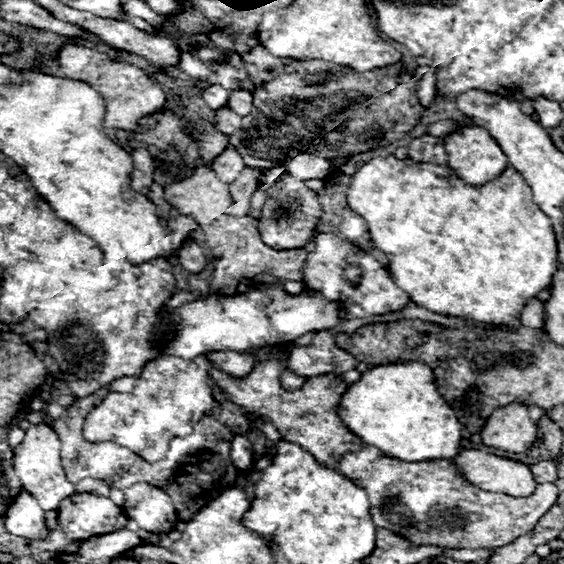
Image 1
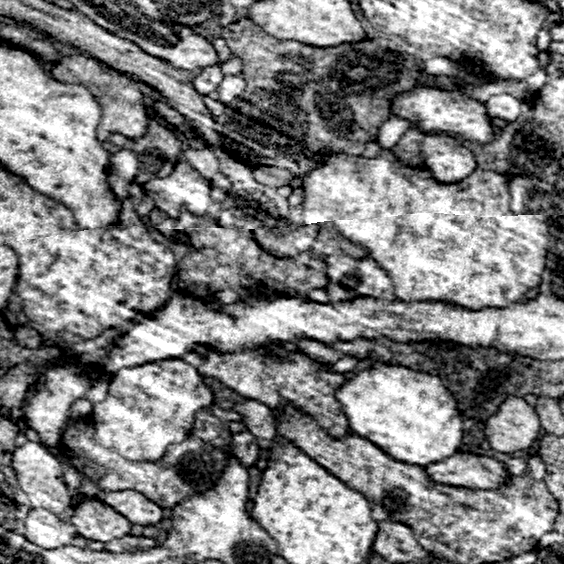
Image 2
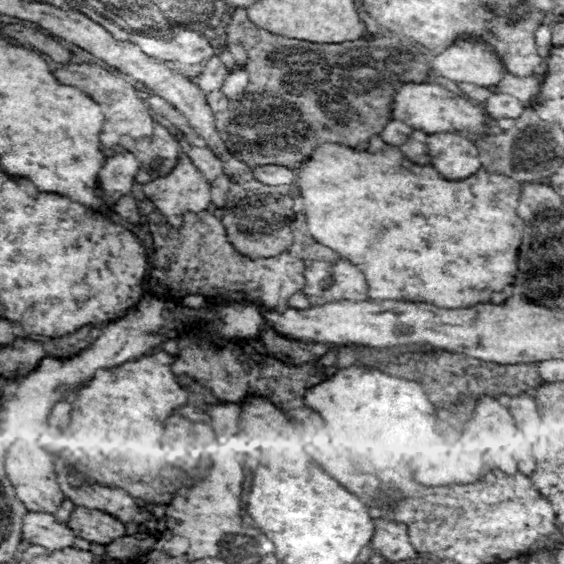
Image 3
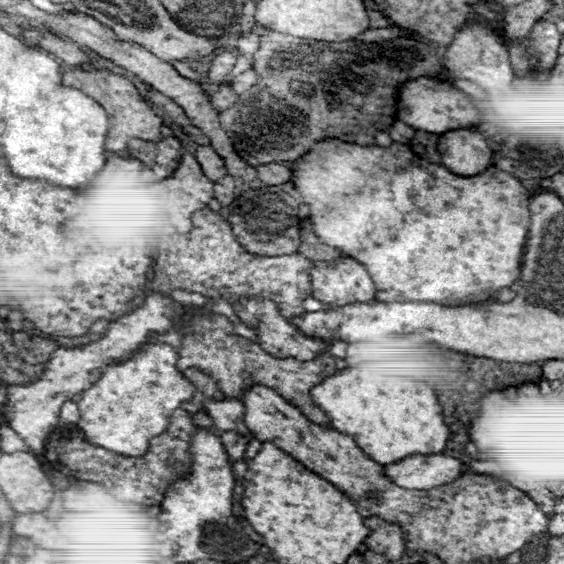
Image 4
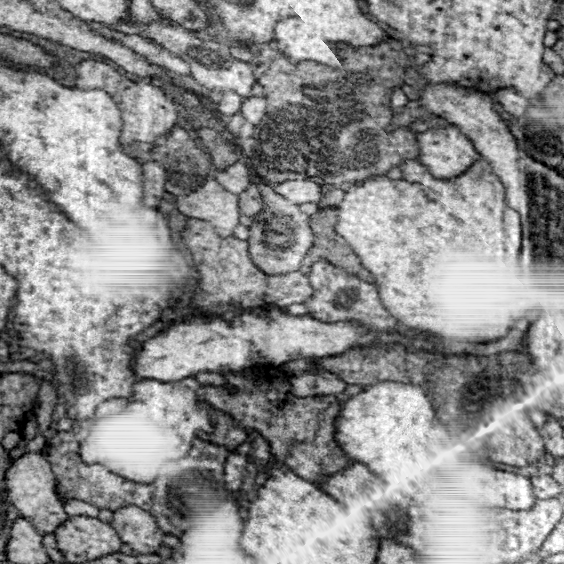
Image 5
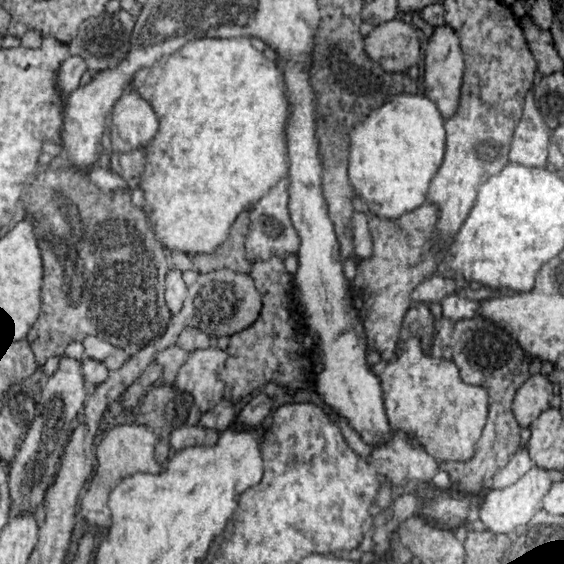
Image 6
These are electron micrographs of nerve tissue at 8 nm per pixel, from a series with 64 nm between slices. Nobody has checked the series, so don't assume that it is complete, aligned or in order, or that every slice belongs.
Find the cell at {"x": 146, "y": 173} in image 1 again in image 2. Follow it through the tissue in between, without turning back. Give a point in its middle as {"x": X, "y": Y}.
{"x": 125, "y": 167}

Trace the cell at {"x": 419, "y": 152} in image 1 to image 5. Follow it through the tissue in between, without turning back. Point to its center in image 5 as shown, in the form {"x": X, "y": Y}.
{"x": 402, "y": 143}

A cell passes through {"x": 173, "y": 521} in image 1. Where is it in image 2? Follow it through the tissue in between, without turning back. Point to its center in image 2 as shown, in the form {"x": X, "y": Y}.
{"x": 135, "y": 506}

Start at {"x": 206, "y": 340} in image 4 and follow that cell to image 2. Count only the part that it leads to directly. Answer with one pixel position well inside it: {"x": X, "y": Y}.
{"x": 269, "y": 374}

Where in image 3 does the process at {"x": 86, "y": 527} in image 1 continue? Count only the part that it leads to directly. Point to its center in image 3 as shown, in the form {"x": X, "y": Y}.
{"x": 90, "y": 524}

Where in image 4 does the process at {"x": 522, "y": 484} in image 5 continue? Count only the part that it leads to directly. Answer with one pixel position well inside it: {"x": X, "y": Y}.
{"x": 417, "y": 472}

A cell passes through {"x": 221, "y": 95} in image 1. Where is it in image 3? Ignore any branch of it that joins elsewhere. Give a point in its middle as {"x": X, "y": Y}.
{"x": 213, "y": 76}

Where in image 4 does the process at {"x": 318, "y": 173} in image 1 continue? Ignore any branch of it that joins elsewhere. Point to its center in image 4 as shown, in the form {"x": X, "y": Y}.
{"x": 276, "y": 175}

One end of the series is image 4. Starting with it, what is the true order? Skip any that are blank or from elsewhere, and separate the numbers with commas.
4, 3, 2, 6, 5, 1

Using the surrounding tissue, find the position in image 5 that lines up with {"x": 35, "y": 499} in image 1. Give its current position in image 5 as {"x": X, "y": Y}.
{"x": 29, "y": 523}

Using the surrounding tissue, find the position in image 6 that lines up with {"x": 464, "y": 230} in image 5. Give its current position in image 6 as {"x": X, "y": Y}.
{"x": 186, "y": 118}

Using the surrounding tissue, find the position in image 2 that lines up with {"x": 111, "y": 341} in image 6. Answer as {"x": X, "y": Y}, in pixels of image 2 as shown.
{"x": 236, "y": 106}

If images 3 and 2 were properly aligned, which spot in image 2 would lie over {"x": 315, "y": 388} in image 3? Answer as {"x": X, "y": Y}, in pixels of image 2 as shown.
{"x": 339, "y": 385}

